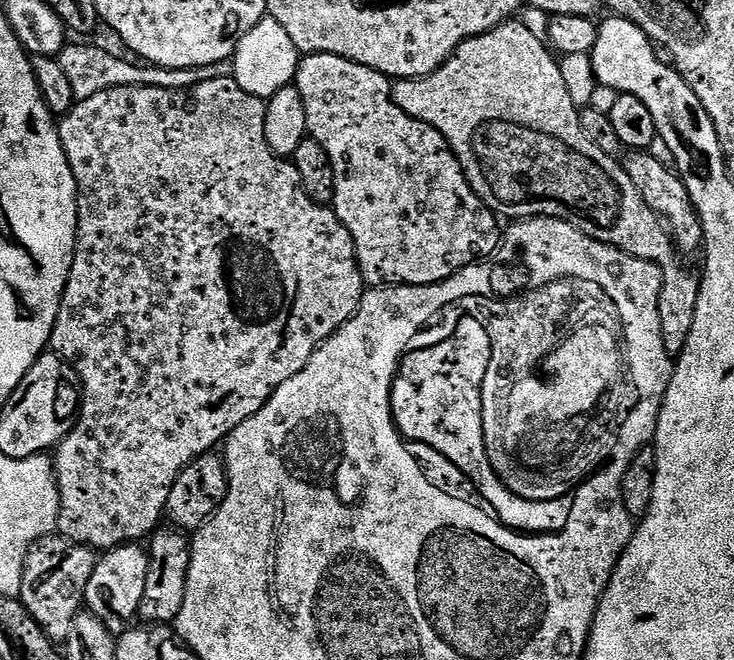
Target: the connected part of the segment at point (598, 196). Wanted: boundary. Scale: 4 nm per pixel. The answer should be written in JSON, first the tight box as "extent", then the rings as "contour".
{"extent":[392,18,700,358],"contour":[[[516,18],[506,20],[494,30],[462,42],[452,57],[428,76],[396,80],[392,86],[392,102],[444,135],[470,186],[497,217],[549,216],[570,222],[570,226],[598,242],[606,242],[634,258],[659,264],[664,269],[660,295],[662,346],[675,358],[686,346],[686,338],[690,338],[690,326],[694,326],[700,276],[683,268],[672,257],[674,245],[663,219],[646,206],[642,194],[638,194],[638,186],[630,182],[630,174],[626,174],[623,163],[617,157],[602,154],[602,150],[582,134],[581,109],[570,98],[570,90],[566,90],[557,57],[541,37],[540,41],[518,21]]]}

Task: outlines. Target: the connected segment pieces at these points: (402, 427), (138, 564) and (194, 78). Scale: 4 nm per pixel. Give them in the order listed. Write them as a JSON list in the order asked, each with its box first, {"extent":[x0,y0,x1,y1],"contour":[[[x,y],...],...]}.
[{"extent":[392,318,562,534],"contour":[[[464,318],[446,340],[430,348],[420,348],[417,352],[409,351],[403,357],[392,381],[392,418],[396,421],[396,429],[409,445],[421,444],[422,447],[429,448],[454,475],[464,475],[469,480],[466,498],[474,506],[478,506],[478,510],[495,516],[506,527],[524,534],[555,534],[562,506],[551,502],[530,502],[516,496],[497,478],[490,466],[490,457],[486,454],[488,441],[482,434],[482,394],[486,370],[490,366],[491,350],[487,325],[478,318]]]},{"extent":[84,542,148,638],"contour":[[[133,542],[105,551],[97,559],[94,574],[86,586],[84,602],[87,611],[97,616],[106,626],[106,630],[110,630],[117,638],[123,636],[137,619],[142,602],[142,590],[146,590],[148,553],[140,547],[139,543]]]},{"extent":[59,42,233,101],"contour":[[[76,42],[80,44],[65,43],[60,51],[59,62],[66,78],[74,89],[77,101],[86,98],[94,98],[94,94],[102,94],[111,88],[141,88],[142,86],[154,86],[155,88],[169,88],[170,90],[182,90],[194,86],[198,82],[210,82],[214,78],[233,77],[233,64],[231,60],[224,60],[211,66],[194,66],[186,70],[177,68],[163,68],[157,64],[144,62],[138,66],[122,62],[107,55],[105,51],[98,50],[90,42]]]}]

